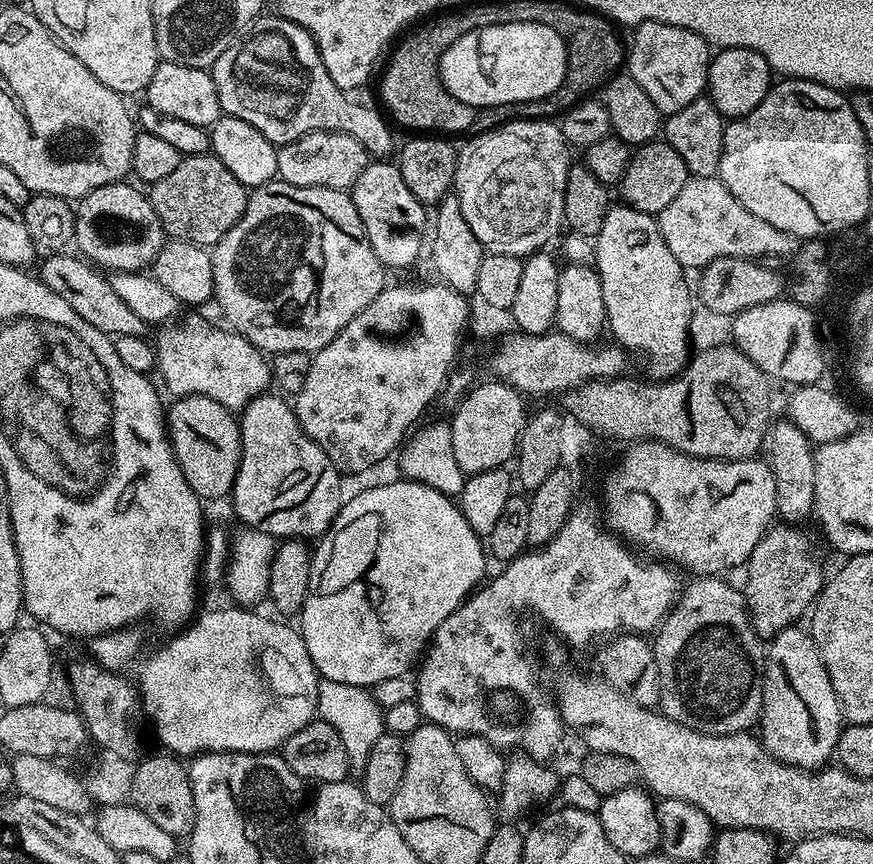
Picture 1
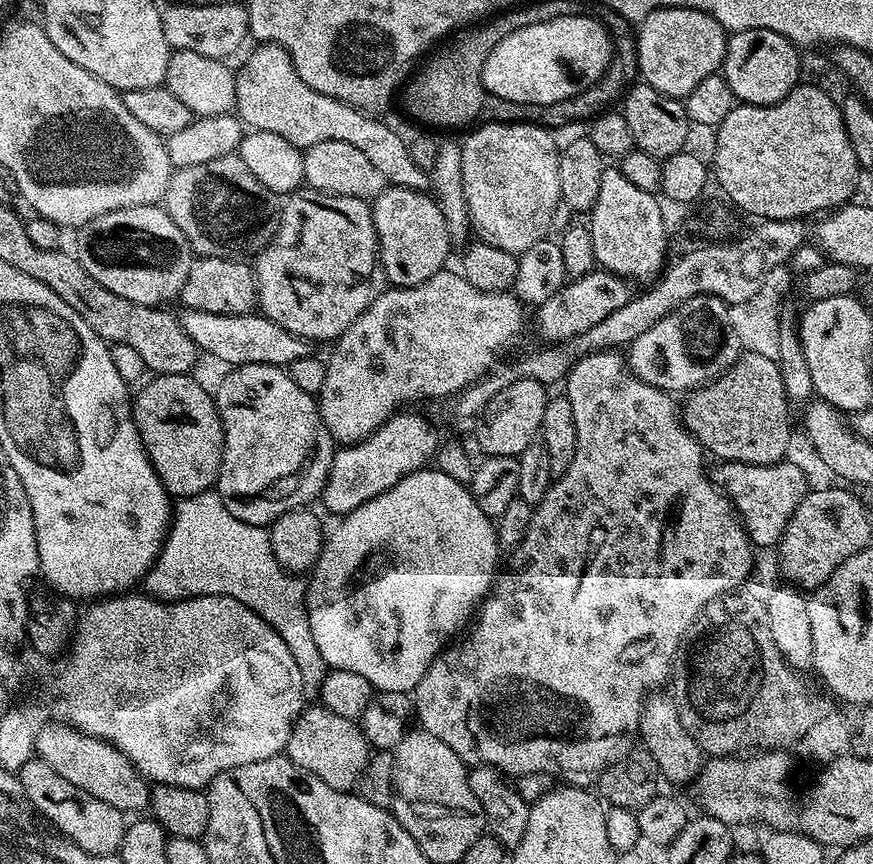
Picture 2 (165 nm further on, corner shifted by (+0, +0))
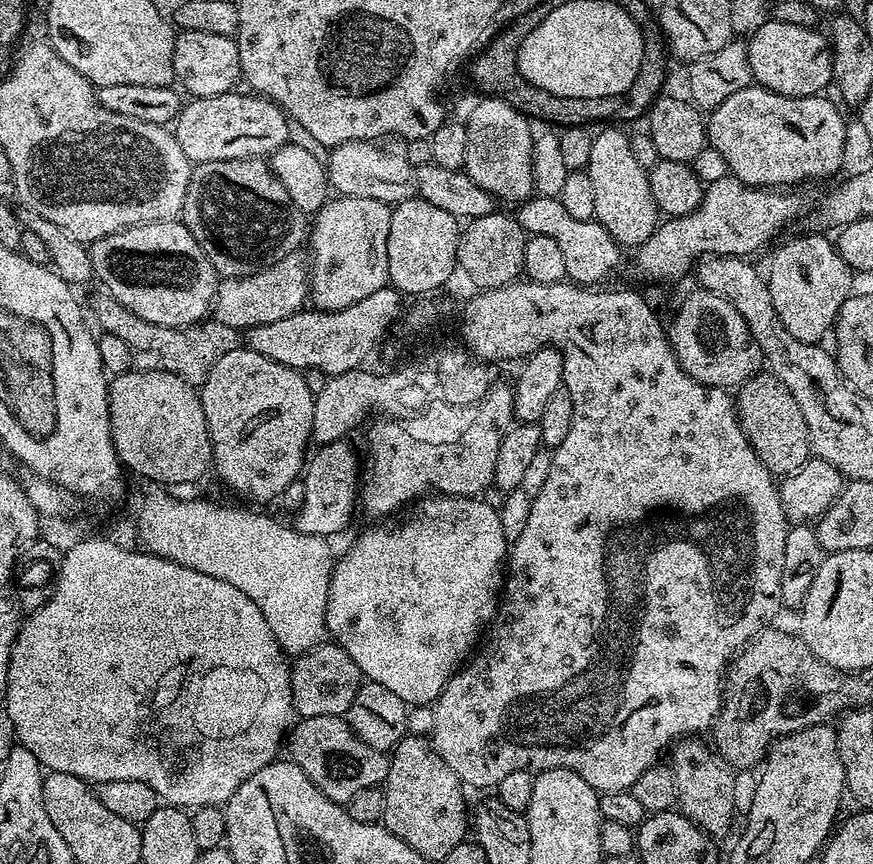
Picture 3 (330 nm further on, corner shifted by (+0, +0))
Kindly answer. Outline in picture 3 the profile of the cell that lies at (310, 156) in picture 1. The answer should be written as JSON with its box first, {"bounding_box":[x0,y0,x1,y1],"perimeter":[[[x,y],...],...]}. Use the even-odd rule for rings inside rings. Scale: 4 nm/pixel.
{"bounding_box":[326,140,417,206],"perimeter":[[[355,140],[331,149],[326,161],[328,182],[333,193],[354,198],[378,198],[378,202],[395,206],[417,195],[416,170],[403,154],[396,156],[375,143]]]}

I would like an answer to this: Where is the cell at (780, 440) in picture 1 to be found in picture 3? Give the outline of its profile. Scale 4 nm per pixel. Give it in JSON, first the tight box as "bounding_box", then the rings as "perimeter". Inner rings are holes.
{"bounding_box":[766,234,854,345],"perimeter":[[[816,234],[820,236],[796,236],[793,240],[788,240],[784,245],[781,246],[780,249],[776,252],[776,257],[772,260],[772,265],[769,266],[768,272],[766,268],[766,279],[768,282],[768,289],[770,290],[770,302],[774,302],[774,310],[778,310],[778,318],[782,318],[782,326],[786,326],[786,330],[790,335],[794,338],[798,338],[798,342],[806,342],[807,344],[819,345],[821,343],[820,340],[824,335],[831,333],[833,331],[836,316],[842,310],[842,302],[846,302],[848,297],[853,295],[854,288],[852,288],[852,279],[854,279],[854,273],[851,268],[849,268],[847,262],[843,260],[838,254],[838,250],[836,249],[835,243],[831,239],[828,240],[827,235],[824,234]]]}

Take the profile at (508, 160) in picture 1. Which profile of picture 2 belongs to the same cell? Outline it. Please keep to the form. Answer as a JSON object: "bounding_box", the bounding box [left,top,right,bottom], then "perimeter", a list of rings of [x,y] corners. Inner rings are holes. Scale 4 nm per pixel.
{"bounding_box":[461,122,562,256],"perimeter":[[[491,122],[491,124],[479,125],[465,141],[461,143],[462,148],[462,182],[466,193],[468,215],[473,227],[480,234],[479,239],[490,246],[496,246],[507,253],[517,256],[534,246],[534,243],[545,239],[552,228],[554,210],[562,203],[560,177],[558,175],[560,148],[558,143],[551,137],[551,131],[531,123],[506,123]]]}

